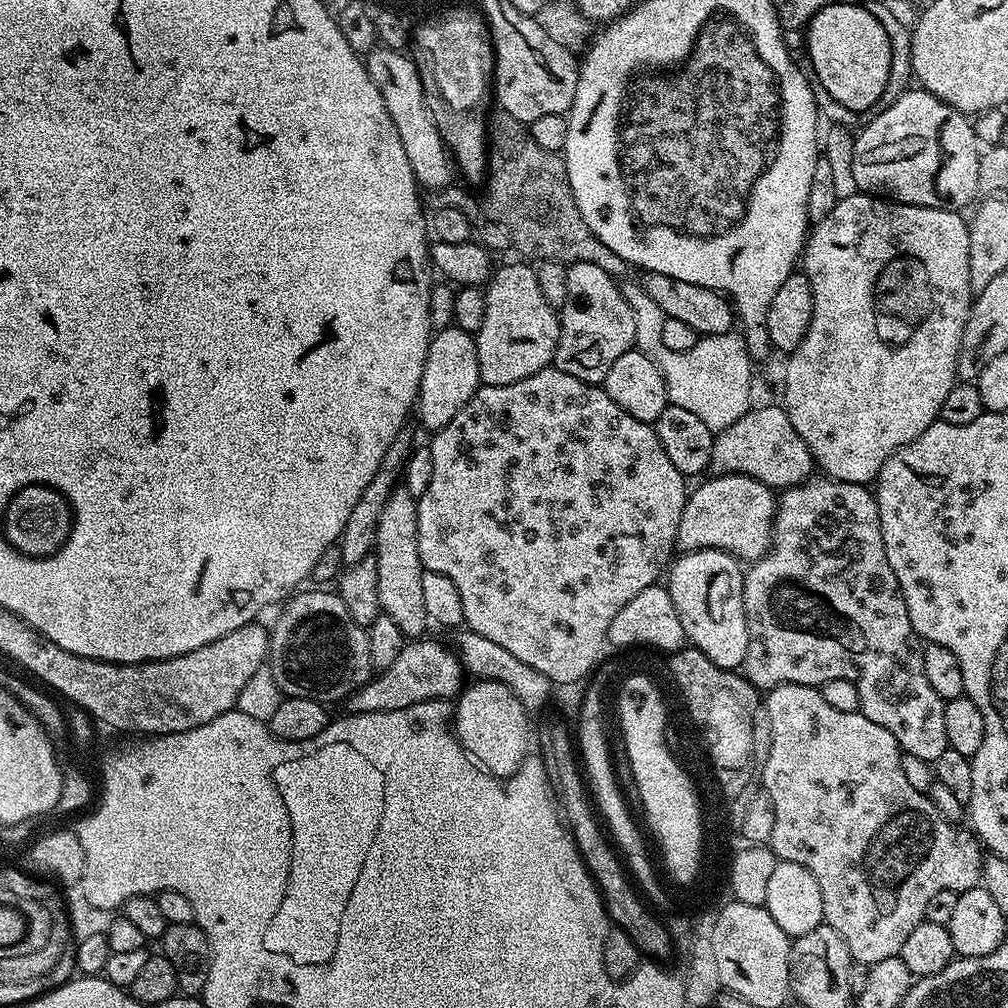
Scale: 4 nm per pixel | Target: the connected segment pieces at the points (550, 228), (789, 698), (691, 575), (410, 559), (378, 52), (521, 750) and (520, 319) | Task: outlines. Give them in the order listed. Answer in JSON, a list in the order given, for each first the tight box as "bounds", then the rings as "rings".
[{"bounds":[484,110,630,282],"rings":[[[503,110],[493,111],[488,118],[487,188],[488,197],[484,200],[484,212],[494,223],[501,224],[508,231],[513,246],[524,255],[521,257],[531,258],[536,262],[556,260],[565,266],[574,262],[594,262],[594,266],[602,266],[602,270],[616,277],[617,281],[624,282],[629,279],[630,265],[622,258],[618,258],[618,254],[614,254],[610,246],[602,246],[594,230],[586,226],[578,210],[578,202],[574,202],[574,194],[570,190],[563,155],[542,150],[542,146],[534,142],[529,125],[523,124],[518,118],[514,118],[514,114]]]},{"bounds":[762,684,985,966],"rings":[[[780,684],[776,688],[767,689],[762,700],[762,712],[763,715],[764,712],[768,715],[768,757],[764,760],[762,787],[770,794],[770,802],[774,802],[774,834],[770,841],[772,853],[776,855],[777,861],[798,862],[798,866],[806,866],[806,870],[814,874],[822,890],[824,923],[838,930],[855,963],[871,966],[885,958],[898,956],[906,937],[913,932],[914,926],[918,926],[924,920],[926,905],[930,903],[933,894],[938,894],[938,890],[962,893],[981,883],[985,857],[980,856],[980,841],[967,827],[957,826],[953,821],[942,818],[942,814],[938,814],[937,807],[927,793],[914,790],[914,786],[908,788],[910,782],[902,771],[903,753],[897,740],[885,727],[866,718],[863,712],[834,710],[834,706],[830,706],[826,698],[822,698],[819,687],[810,684]]]},{"bounds":[666,548,748,670],"rings":[[[717,548],[677,555],[666,572],[666,587],[674,602],[674,610],[678,610],[678,622],[682,622],[685,641],[702,650],[714,666],[736,670],[746,658],[748,627],[744,609],[744,574],[741,561]]]},{"bounds":[374,486,430,638],"rings":[[[398,486],[390,494],[390,498],[386,498],[386,506],[382,506],[382,518],[378,518],[378,534],[374,549],[378,566],[378,602],[381,613],[394,618],[394,622],[402,630],[405,638],[423,637],[427,633],[424,631],[430,628],[422,595],[422,574],[426,569],[418,554],[418,506],[416,501],[417,497],[412,496],[410,490],[406,490],[403,486]]]},{"bounds":[366,46,454,190],"rings":[[[377,46],[367,53],[366,63],[370,78],[378,86],[382,102],[386,102],[386,110],[398,130],[398,138],[402,138],[402,150],[406,150],[406,158],[410,158],[410,170],[414,170],[417,185],[424,190],[446,187],[454,177],[454,164],[438,134],[438,126],[434,126],[430,118],[416,61],[403,51]]]},{"bounds":[454,678,530,778],"rings":[[[480,678],[469,683],[455,701],[454,735],[481,768],[494,776],[507,778],[515,775],[530,754],[528,716],[529,709],[518,702],[508,684]]]},{"bounds":[474,262,560,386],"rings":[[[528,262],[520,263],[524,264],[504,264],[501,268],[499,265],[488,277],[484,288],[486,318],[482,318],[482,326],[474,333],[481,385],[506,386],[514,382],[522,382],[522,378],[530,378],[530,374],[538,374],[556,359],[556,347],[560,337],[560,318],[557,309],[550,302],[546,302],[542,294],[542,286],[538,286],[535,267]]]}]

